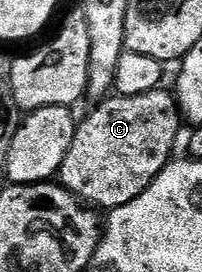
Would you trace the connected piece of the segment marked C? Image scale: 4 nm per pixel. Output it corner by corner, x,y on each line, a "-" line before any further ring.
159,86
153,88
148,94
135,96
114,94
94,106
94,109
87,114
86,121
83,124
81,121
75,127
72,146
68,154
64,154
60,173
62,187
77,196
83,204
93,206
98,210
119,208
132,202
132,198
139,196
175,155
174,143
178,140
180,109
175,93
165,92
164,89
165,87

